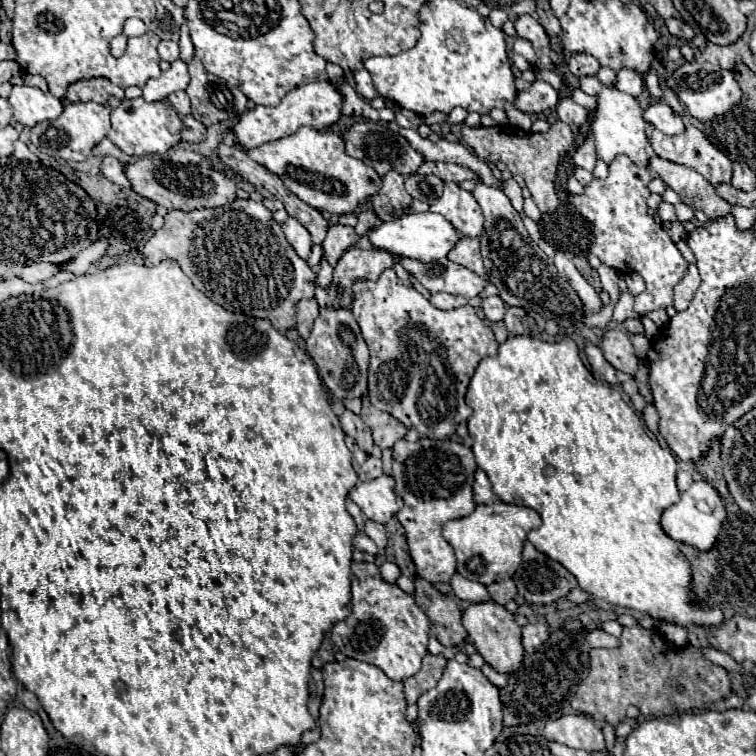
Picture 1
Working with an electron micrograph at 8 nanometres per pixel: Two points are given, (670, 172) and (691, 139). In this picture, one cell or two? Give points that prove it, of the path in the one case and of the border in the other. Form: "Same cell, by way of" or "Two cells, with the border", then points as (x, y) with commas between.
Two cells, with the border (651, 153), (657, 154), (661, 159), (695, 169), (711, 185), (716, 186)

